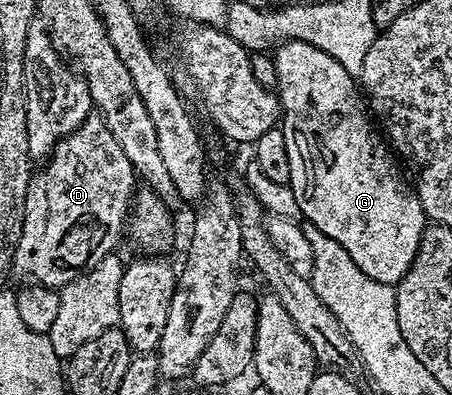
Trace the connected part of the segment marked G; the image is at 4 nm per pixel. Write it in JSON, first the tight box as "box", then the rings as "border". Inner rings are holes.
{"box":[273,41,426,286],"border":[[[283,41],[276,50],[273,55],[276,93],[280,99],[286,154],[290,154],[287,187],[292,188],[297,210],[304,215],[305,221],[322,230],[327,237],[334,238],[363,274],[369,275],[375,282],[393,286],[399,284],[418,254],[426,227],[422,202],[416,197],[415,187],[406,179],[385,137],[374,127],[355,77],[347,74],[330,54],[310,43]]]}

